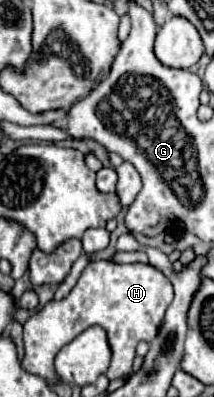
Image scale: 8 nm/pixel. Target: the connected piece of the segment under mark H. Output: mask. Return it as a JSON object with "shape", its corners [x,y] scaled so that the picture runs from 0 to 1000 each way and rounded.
{"shape":[[[435,657],[397,673],[369,708],[332,738],[276,758],[229,758],[201,778],[154,788],[107,819],[117,904],[107,929],[220,955],[257,955],[248,904],[276,879],[341,859],[397,829],[463,819],[500,839],[519,874],[509,960],[612,945],[612,919],[631,904],[631,874],[650,859],[706,859],[752,824],[771,778],[808,753],[799,708],[696,662],[547,668],[509,657]]]}

